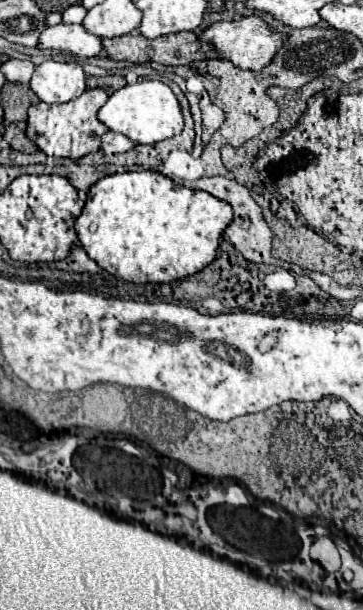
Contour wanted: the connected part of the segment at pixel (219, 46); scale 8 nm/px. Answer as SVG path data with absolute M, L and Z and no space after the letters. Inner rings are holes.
M245 16L241 20L231 20L231 22L215 22L209 28L201 30L197 38L205 44L211 44L213 50L219 54L219 58L229 60L233 66L241 70L261 70L263 66L269 64L269 58L277 52L277 46L285 42L281 34L273 32L259 16Z

